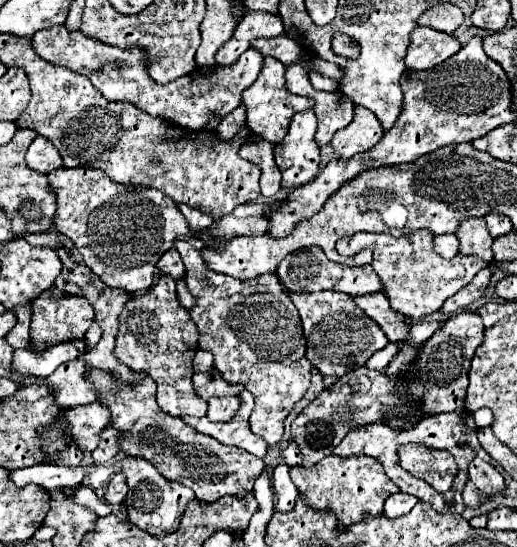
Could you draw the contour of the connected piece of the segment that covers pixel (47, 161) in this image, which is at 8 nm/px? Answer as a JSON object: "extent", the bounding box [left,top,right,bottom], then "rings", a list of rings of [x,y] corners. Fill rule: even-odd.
{"extent":[26,136,62,174],"rings":[[[43,136],[34,138],[34,142],[30,144],[26,152],[26,164],[28,168],[42,172],[42,174],[48,174],[50,170],[56,170],[62,166],[60,154],[56,154],[56,148]]]}

